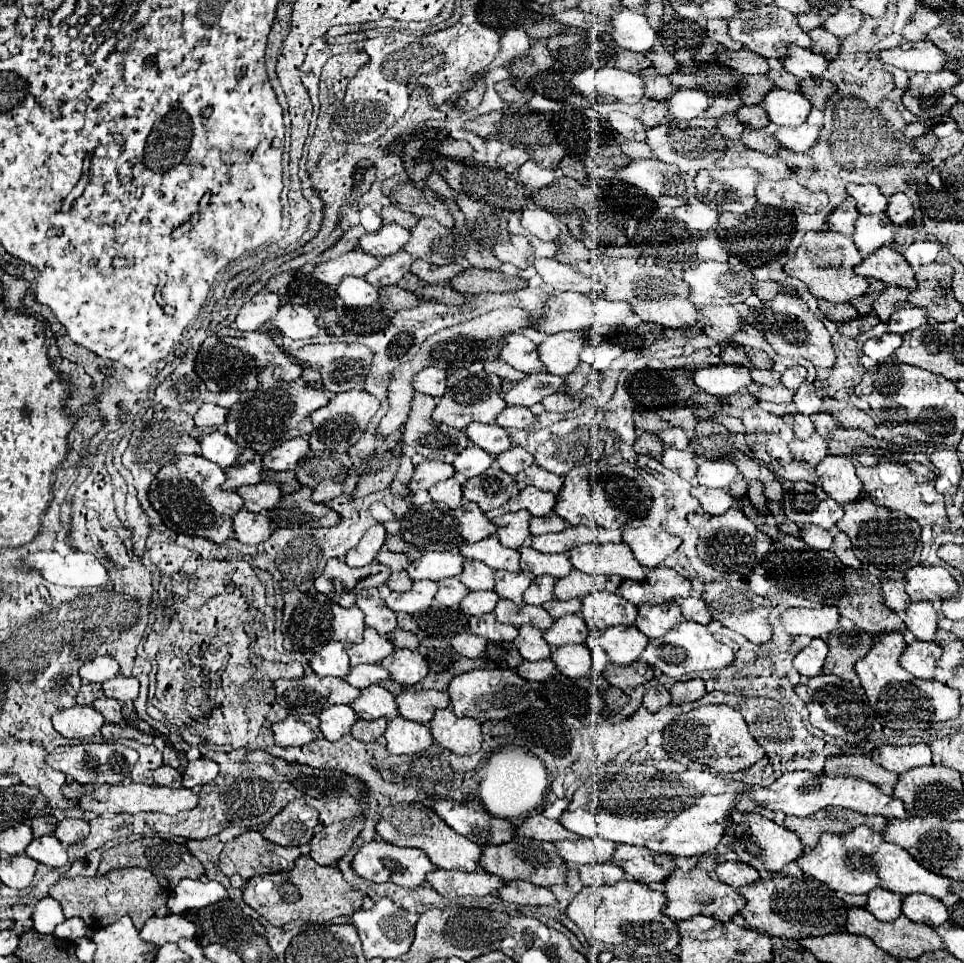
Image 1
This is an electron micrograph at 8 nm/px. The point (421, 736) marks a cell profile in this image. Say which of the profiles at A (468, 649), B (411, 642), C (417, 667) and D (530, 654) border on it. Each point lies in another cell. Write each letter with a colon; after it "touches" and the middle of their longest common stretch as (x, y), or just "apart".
A: apart
B: apart
C: apart
D: apart

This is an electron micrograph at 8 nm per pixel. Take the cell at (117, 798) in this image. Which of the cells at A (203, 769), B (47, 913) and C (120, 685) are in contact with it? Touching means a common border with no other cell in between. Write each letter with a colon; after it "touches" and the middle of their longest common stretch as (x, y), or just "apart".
A: touches (189, 788)
B: apart
C: apart

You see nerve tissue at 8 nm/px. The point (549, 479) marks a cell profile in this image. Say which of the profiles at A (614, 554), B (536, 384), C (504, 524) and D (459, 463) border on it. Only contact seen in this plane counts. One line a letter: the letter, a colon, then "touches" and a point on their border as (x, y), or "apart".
A: apart
B: apart
C: apart
D: apart

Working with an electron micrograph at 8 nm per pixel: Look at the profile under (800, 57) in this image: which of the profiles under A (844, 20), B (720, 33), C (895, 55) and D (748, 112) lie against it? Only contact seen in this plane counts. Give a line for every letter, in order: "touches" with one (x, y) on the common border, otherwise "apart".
A: apart
B: apart
C: apart
D: apart

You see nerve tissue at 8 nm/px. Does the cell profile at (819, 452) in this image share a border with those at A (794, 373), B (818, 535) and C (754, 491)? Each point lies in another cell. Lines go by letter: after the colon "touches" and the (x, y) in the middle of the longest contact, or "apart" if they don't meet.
A: apart
B: apart
C: apart

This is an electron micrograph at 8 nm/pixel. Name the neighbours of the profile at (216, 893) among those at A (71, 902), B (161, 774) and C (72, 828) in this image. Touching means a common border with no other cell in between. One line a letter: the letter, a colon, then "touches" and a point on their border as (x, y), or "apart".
A: touches (165, 903)
B: apart
C: apart

